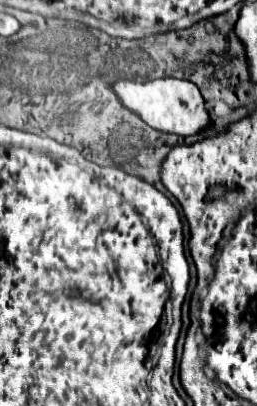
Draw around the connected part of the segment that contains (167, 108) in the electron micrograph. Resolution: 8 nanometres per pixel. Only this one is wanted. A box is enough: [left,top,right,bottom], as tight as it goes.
[111,79,209,135]

